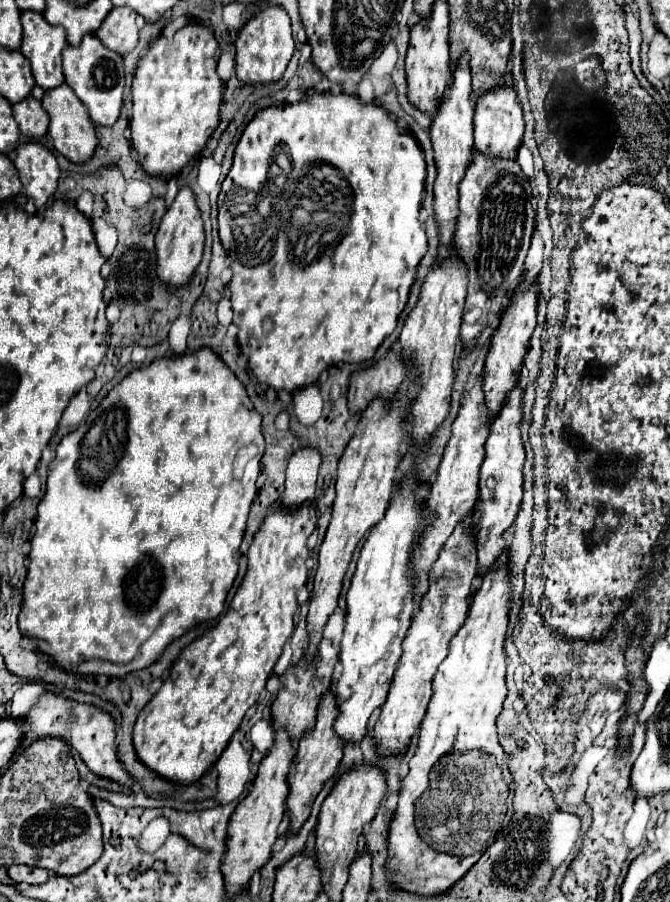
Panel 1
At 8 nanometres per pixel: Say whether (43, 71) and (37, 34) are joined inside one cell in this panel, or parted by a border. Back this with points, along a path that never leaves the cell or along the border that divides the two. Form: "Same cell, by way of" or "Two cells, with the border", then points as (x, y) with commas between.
Same cell, by way of (42, 70)

